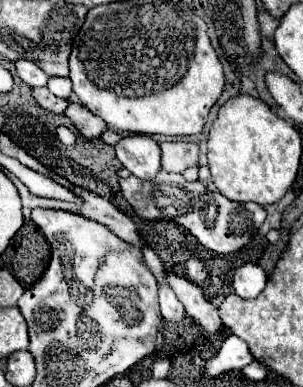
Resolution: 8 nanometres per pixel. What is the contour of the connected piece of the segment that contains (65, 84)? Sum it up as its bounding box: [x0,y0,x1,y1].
[47,78,71,98]

